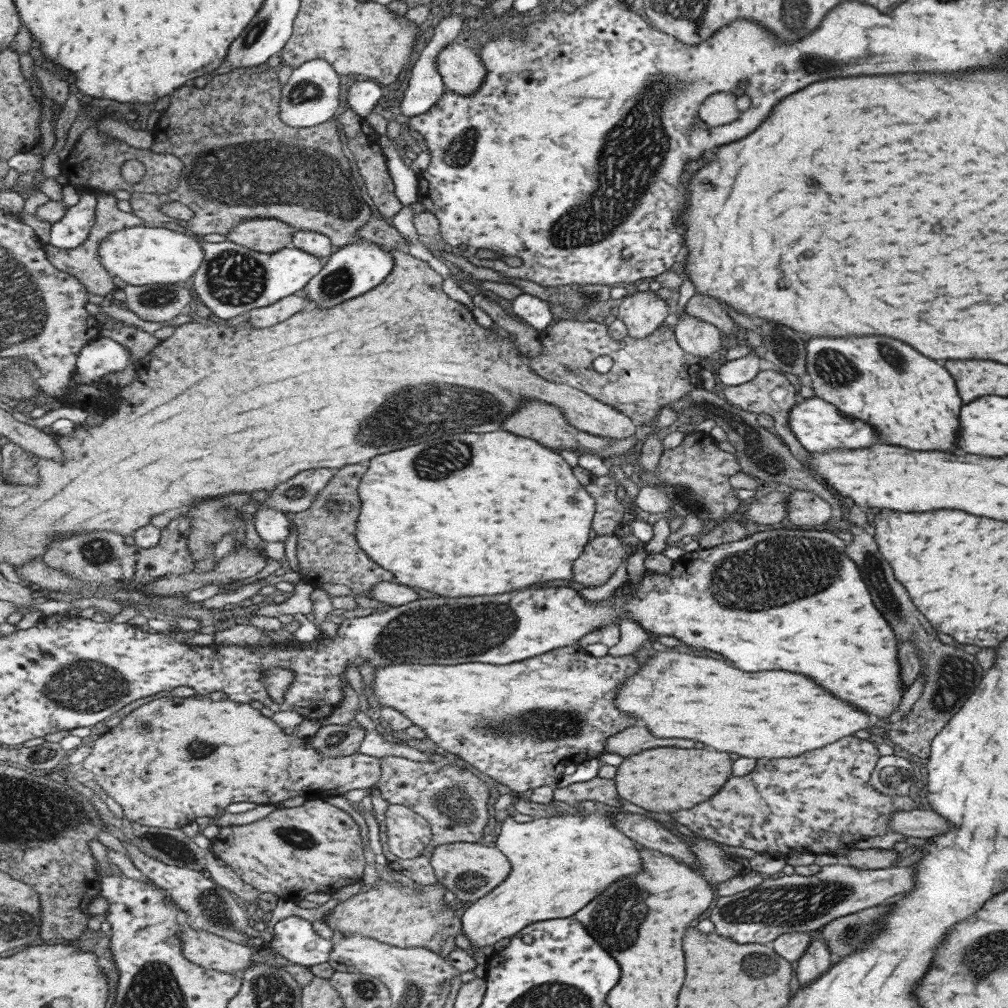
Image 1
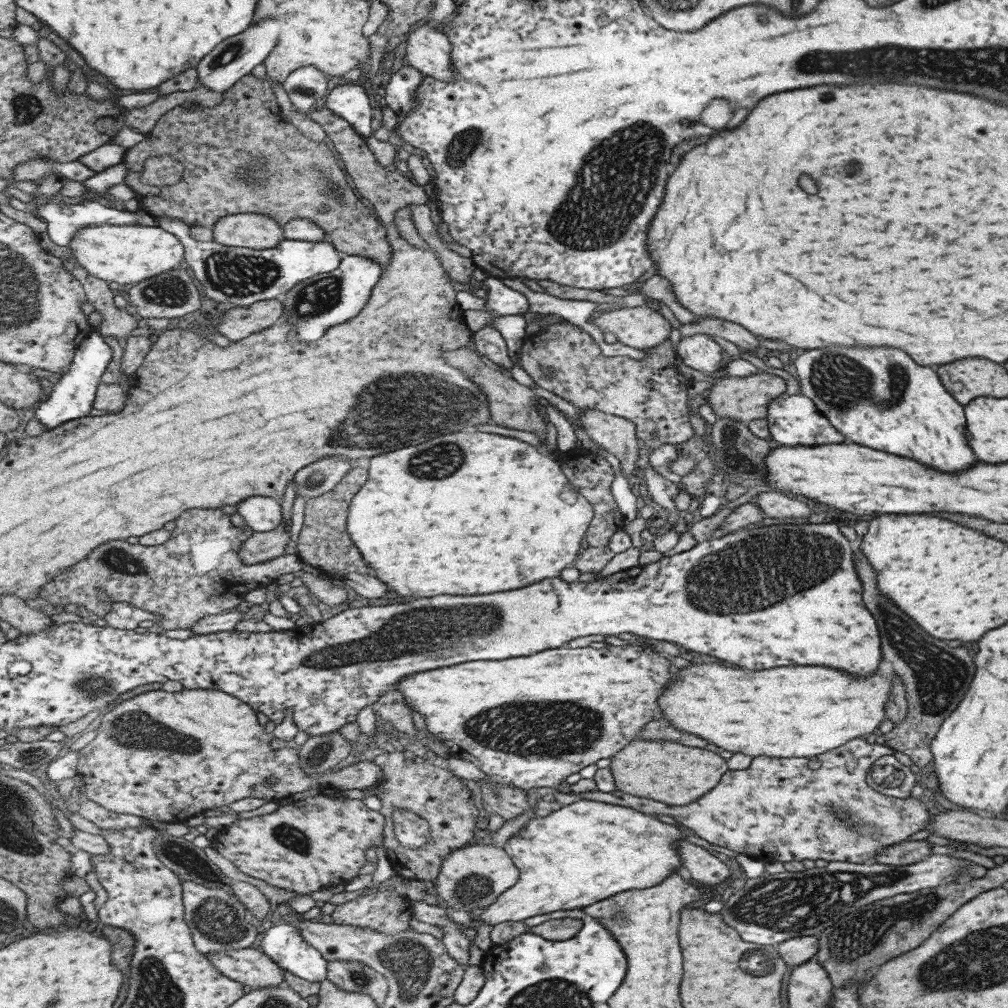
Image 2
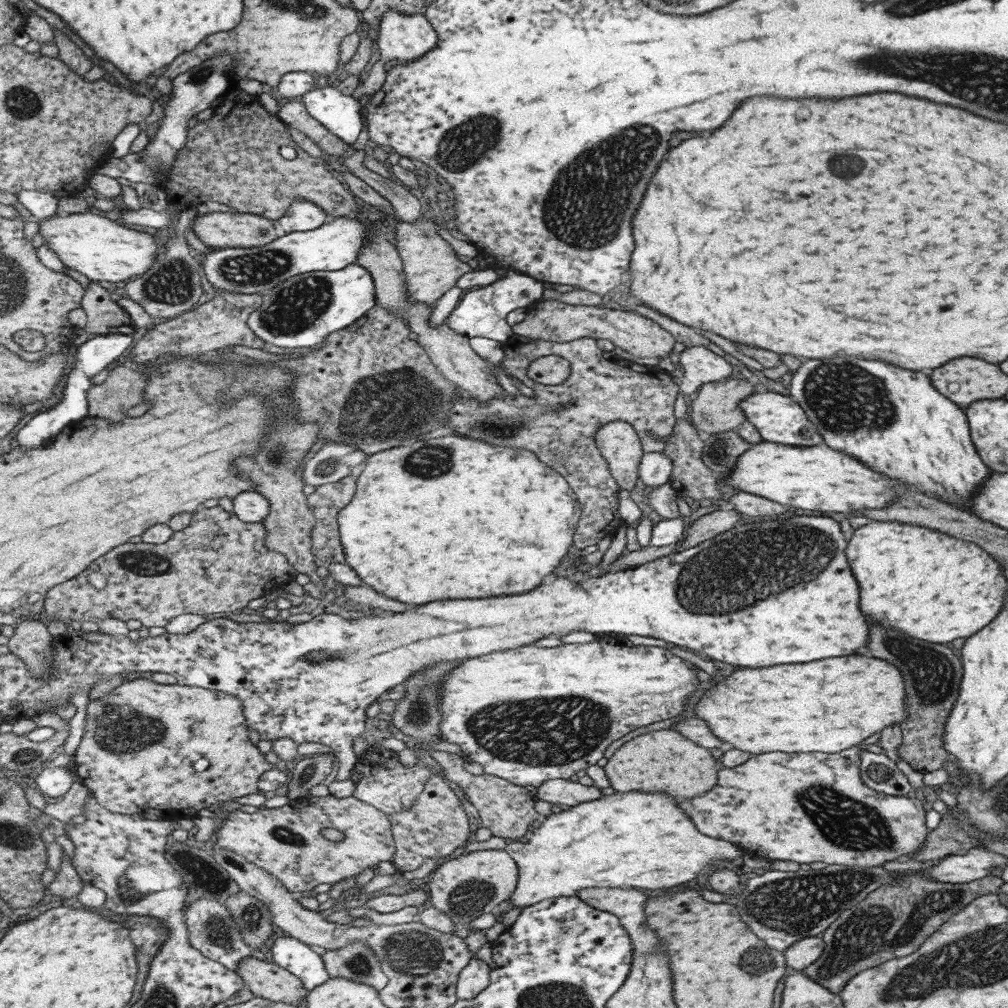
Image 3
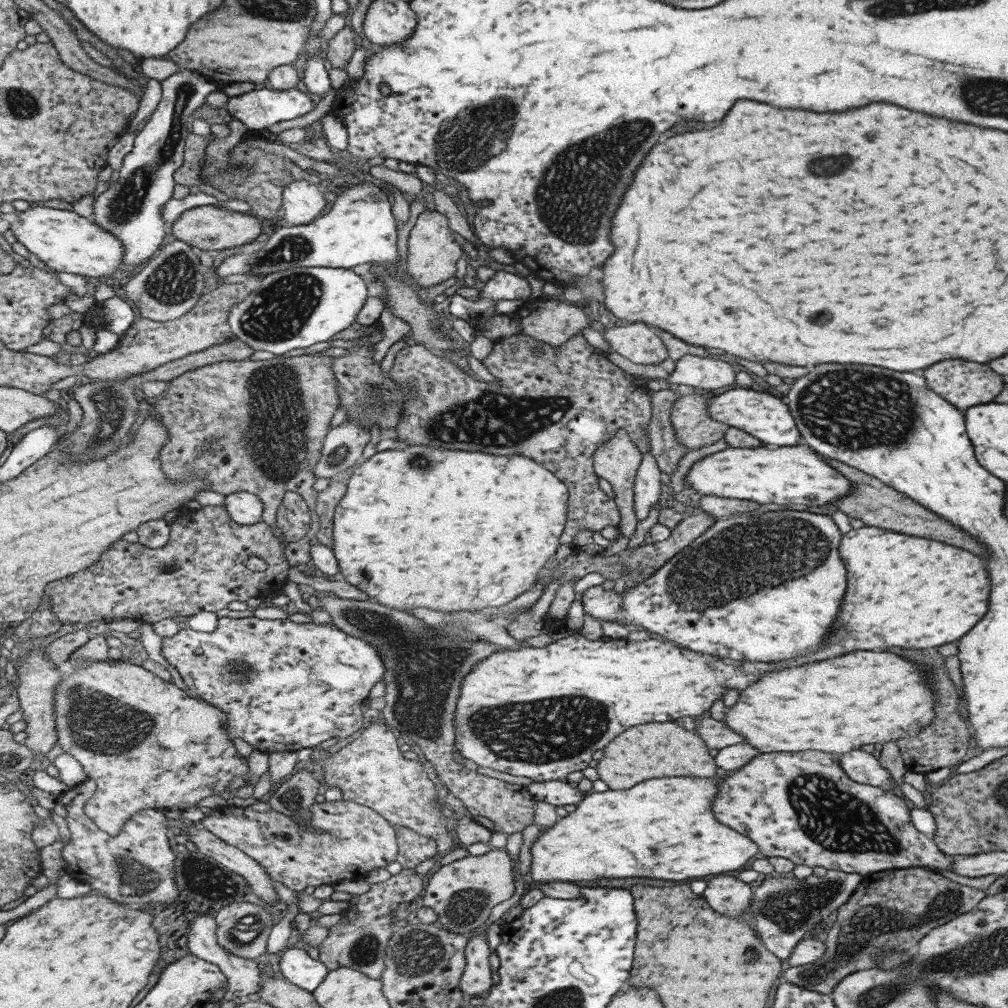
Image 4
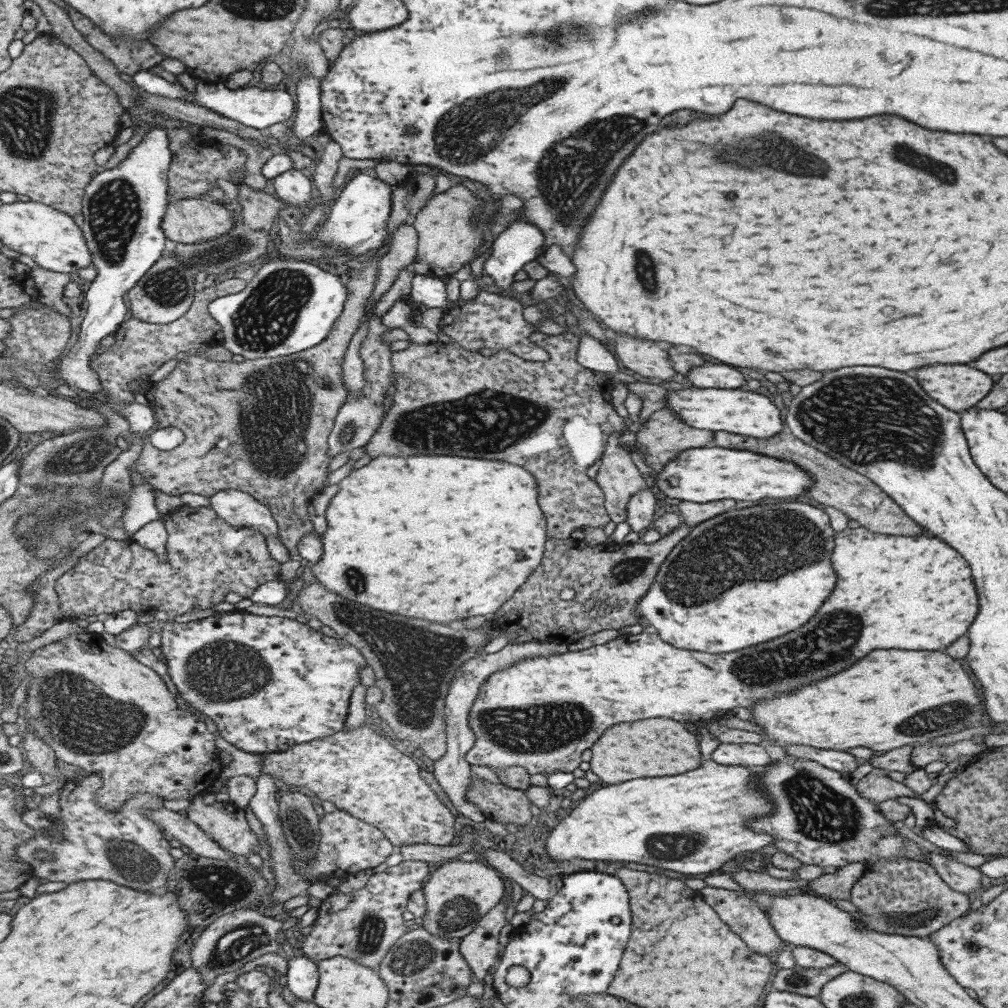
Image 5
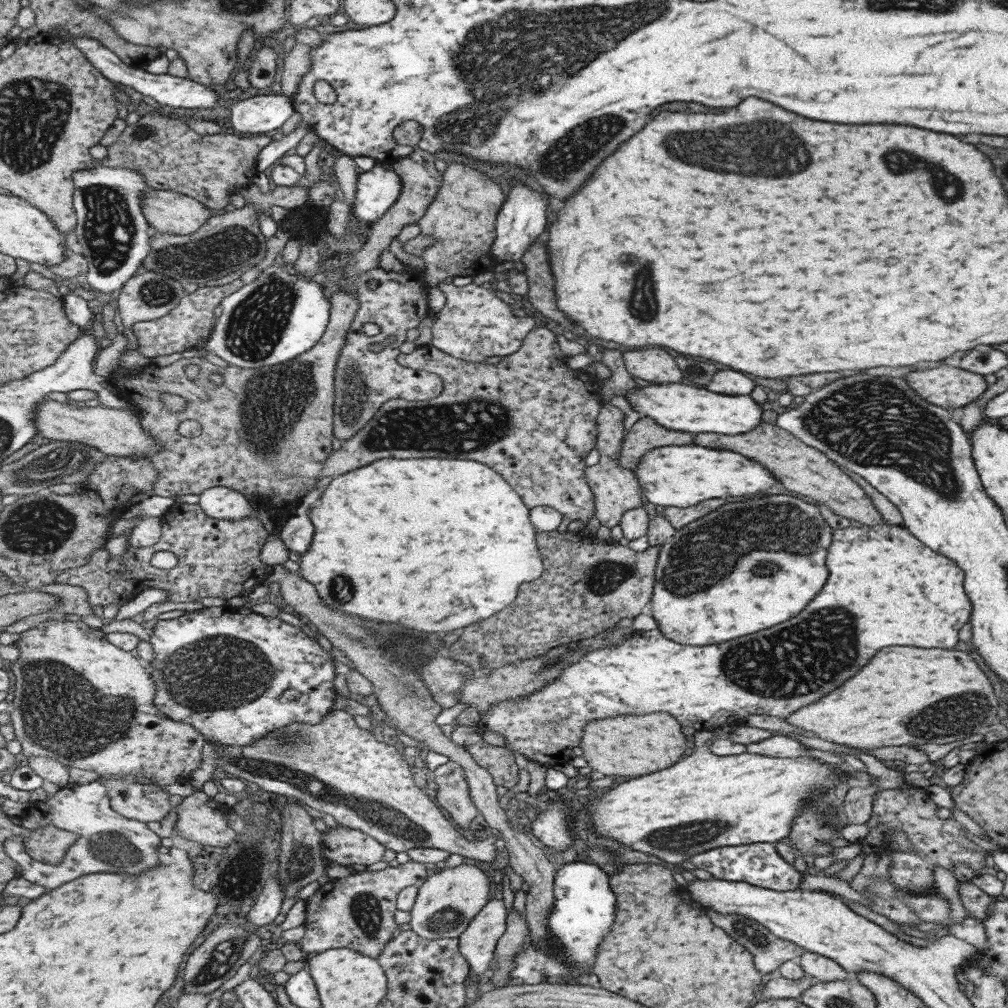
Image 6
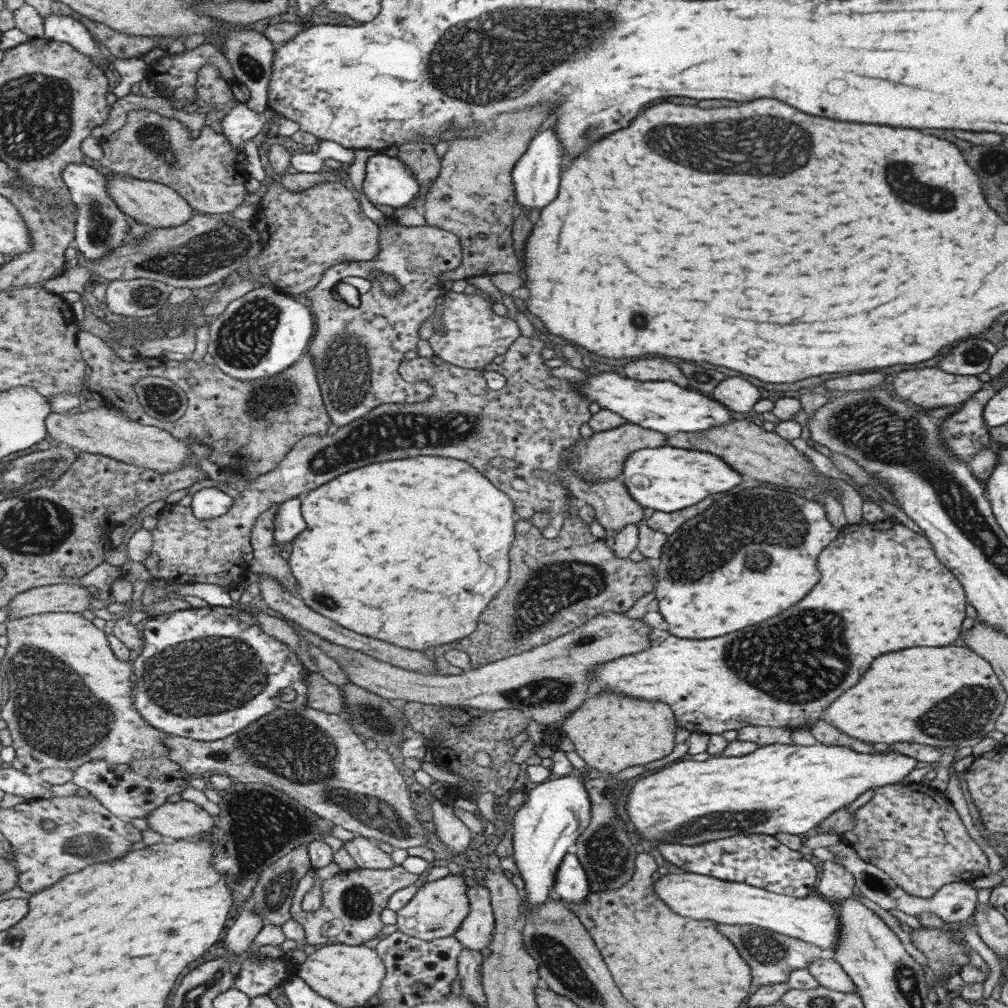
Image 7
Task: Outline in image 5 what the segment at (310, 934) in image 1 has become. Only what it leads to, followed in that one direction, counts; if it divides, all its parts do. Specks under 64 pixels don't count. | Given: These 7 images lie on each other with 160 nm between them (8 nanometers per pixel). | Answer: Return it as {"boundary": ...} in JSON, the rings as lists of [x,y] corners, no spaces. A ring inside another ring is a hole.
{"boundary":[[[304,956],[288,962],[286,992],[289,996],[313,1001],[320,983],[320,970],[317,961]]]}

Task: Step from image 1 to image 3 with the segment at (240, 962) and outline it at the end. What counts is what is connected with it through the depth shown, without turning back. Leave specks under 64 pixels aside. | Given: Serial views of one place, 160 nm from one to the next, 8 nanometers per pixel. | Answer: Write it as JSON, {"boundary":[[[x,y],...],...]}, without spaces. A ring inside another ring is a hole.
{"boundary":[[[248,956],[236,971],[257,997],[299,1006],[309,994],[300,978],[279,966],[269,956],[265,959]]]}

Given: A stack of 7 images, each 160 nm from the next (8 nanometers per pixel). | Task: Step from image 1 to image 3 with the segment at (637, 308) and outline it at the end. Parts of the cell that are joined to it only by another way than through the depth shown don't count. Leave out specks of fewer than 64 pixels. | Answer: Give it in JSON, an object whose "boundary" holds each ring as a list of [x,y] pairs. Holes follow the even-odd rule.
{"boundary":[[[539,298],[527,307],[525,318],[510,326],[512,334],[551,342],[569,342],[578,338],[605,338],[637,358],[660,358],[670,354],[674,340],[671,334],[655,322],[633,312],[609,310],[600,306],[565,304],[553,299]]]}

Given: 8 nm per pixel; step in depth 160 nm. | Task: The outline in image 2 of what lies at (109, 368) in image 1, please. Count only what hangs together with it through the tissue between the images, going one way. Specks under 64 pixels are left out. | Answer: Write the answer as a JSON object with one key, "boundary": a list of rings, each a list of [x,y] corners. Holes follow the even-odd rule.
{"boundary":[[[97,330],[80,344],[76,349],[76,355],[72,360],[72,366],[69,367],[69,372],[60,378],[47,399],[34,408],[34,417],[45,430],[51,430],[63,423],[89,416],[89,412],[94,408],[102,375],[108,369],[113,357],[114,348],[109,339],[102,336]]]}

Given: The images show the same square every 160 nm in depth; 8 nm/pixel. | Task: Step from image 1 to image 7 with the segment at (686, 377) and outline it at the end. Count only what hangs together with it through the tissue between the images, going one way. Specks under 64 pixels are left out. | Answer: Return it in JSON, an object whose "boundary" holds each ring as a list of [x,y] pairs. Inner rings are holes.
{"boundary":[[[519,335],[510,345],[509,348],[504,352],[504,359],[501,363],[489,363],[485,366],[482,366],[480,369],[466,369],[466,368],[459,368],[458,366],[453,366],[448,362],[443,362],[439,357],[435,357],[433,354],[428,356],[427,358],[423,358],[422,356],[417,356],[414,359],[406,360],[400,364],[400,373],[403,375],[403,379],[407,383],[414,383],[418,382],[419,384],[427,384],[430,389],[429,398],[424,400],[420,403],[413,403],[413,404],[384,404],[380,407],[374,408],[371,412],[368,412],[363,418],[354,420],[352,423],[345,425],[344,427],[338,427],[337,431],[333,434],[329,435],[311,435],[307,438],[302,438],[299,443],[292,448],[291,452],[280,462],[280,466],[276,469],[273,469],[271,472],[264,474],[263,476],[259,477],[255,480],[248,480],[246,483],[246,487],[240,492],[238,498],[235,499],[235,504],[232,506],[232,510],[228,512],[227,515],[220,516],[216,519],[211,520],[201,520],[199,517],[195,515],[192,511],[192,507],[189,506],[179,506],[178,504],[175,507],[171,508],[171,510],[163,510],[160,514],[156,515],[158,522],[156,524],[156,528],[152,531],[153,532],[153,546],[148,556],[148,559],[145,560],[144,565],[151,573],[152,577],[155,578],[163,578],[169,580],[169,582],[179,582],[179,583],[209,583],[209,584],[216,584],[219,586],[224,586],[227,590],[231,590],[236,586],[243,584],[245,578],[247,578],[247,574],[249,574],[249,562],[245,561],[243,558],[243,554],[253,554],[253,545],[252,545],[252,538],[253,538],[253,528],[256,527],[256,522],[259,520],[260,516],[267,512],[269,509],[274,508],[274,505],[281,505],[288,500],[293,500],[297,497],[302,497],[309,491],[315,490],[319,488],[319,486],[323,486],[327,484],[329,480],[333,480],[333,478],[337,478],[338,476],[344,475],[346,472],[351,472],[355,470],[355,468],[361,468],[363,466],[369,466],[370,464],[380,463],[380,462],[387,462],[387,460],[401,460],[401,458],[409,458],[409,456],[443,456],[445,458],[453,458],[455,460],[463,460],[468,461],[469,464],[472,465],[473,468],[476,468],[477,472],[481,472],[481,476],[485,476],[493,486],[497,486],[501,492],[504,492],[513,503],[514,512],[518,518],[530,518],[536,512],[548,512],[550,514],[548,516],[549,526],[547,528],[543,528],[540,530],[540,533],[548,539],[555,538],[557,533],[561,529],[561,524],[563,524],[564,515],[569,514],[567,510],[567,505],[565,499],[563,499],[567,494],[570,494],[566,488],[563,488],[560,485],[560,478],[567,475],[565,470],[560,470],[560,462],[563,459],[568,458],[568,452],[572,449],[572,446],[576,443],[576,440],[579,439],[579,426],[581,424],[587,424],[589,417],[591,414],[587,409],[588,402],[584,399],[584,396],[579,393],[579,389],[577,389],[577,384],[570,384],[565,379],[553,378],[549,375],[549,369],[545,368],[543,365],[543,359],[539,356],[539,352],[543,350],[544,344],[537,336],[533,335],[532,337],[523,337]],[[485,370],[494,370],[495,372],[499,372],[501,376],[505,377],[505,386],[501,388],[501,390],[489,390],[486,386],[485,382]],[[495,456],[501,456],[501,458],[507,458],[507,460],[513,460],[517,467],[515,468],[495,468],[489,465],[489,460],[491,458],[495,458]],[[536,472],[547,472],[549,475],[553,475],[556,480],[546,480],[542,477],[537,476]]]}

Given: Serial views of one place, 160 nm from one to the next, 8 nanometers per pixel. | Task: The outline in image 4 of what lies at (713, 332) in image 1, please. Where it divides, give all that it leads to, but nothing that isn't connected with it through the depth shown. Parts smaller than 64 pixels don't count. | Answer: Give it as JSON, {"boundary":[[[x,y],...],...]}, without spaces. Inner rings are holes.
{"boundary":[[[687,354],[674,361],[674,369],[666,378],[672,387],[685,385],[697,391],[708,392],[735,383],[731,364],[718,360]]]}

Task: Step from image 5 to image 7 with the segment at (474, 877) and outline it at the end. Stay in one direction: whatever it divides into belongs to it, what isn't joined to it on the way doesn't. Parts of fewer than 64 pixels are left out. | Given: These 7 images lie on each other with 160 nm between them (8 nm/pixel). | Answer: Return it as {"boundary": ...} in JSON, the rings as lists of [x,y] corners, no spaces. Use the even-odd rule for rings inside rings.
{"boundary":[[[448,874],[445,878],[423,883],[407,904],[397,912],[396,928],[404,932],[405,936],[426,941],[455,935],[469,912],[467,884],[463,881],[464,877],[463,874],[454,876]]]}

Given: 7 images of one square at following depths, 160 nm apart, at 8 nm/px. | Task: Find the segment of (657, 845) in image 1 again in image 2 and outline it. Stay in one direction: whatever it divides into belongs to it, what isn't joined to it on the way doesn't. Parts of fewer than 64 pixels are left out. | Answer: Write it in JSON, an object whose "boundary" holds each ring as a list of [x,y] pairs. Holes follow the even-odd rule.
{"boundary":[[[685,839],[676,840],[676,847],[681,864],[689,872],[691,879],[704,886],[728,881],[731,869],[721,856],[693,845]]]}

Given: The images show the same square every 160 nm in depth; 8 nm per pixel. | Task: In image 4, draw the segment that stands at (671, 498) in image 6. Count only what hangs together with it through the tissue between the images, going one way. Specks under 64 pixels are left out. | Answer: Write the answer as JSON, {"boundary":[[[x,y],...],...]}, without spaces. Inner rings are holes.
{"boundary":[[[807,445],[757,448],[727,447],[696,460],[680,478],[705,496],[751,500],[759,504],[823,506],[852,491],[852,484]]]}

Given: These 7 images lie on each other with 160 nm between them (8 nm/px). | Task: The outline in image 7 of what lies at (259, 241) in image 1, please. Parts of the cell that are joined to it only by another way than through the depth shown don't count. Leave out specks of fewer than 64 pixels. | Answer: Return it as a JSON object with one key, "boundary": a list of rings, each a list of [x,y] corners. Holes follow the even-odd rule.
{"boundary":[[[107,171],[107,175],[108,193],[123,212],[139,223],[150,224],[155,229],[160,229],[188,223],[195,216],[192,205],[169,185],[117,172]]]}

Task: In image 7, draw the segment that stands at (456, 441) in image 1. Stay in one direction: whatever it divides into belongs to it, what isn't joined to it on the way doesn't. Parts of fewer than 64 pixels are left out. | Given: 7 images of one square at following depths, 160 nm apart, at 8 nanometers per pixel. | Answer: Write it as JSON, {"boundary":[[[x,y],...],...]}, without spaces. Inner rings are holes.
{"boundary":[[[415,456],[407,460],[370,464],[365,468],[361,467],[359,470],[352,470],[338,476],[337,480],[309,491],[301,499],[301,510],[307,523],[307,530],[303,530],[303,534],[299,534],[291,542],[292,551],[288,560],[300,584],[297,595],[319,614],[335,620],[337,624],[353,632],[361,632],[365,636],[379,638],[379,640],[417,651],[424,651],[429,646],[457,642],[476,629],[475,624],[480,615],[479,612],[495,596],[495,592],[501,590],[503,584],[507,582],[510,571],[507,550],[512,544],[515,528],[513,522],[516,522],[517,515],[511,499],[499,488],[495,488],[491,482],[487,482],[468,461],[441,458],[441,456],[429,456],[429,458]]]}

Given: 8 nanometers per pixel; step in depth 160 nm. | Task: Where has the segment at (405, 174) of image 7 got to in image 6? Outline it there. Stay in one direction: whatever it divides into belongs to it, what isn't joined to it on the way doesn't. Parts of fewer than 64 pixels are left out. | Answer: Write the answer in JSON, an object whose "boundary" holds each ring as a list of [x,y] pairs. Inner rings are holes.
{"boundary":[[[376,161],[372,169],[361,172],[358,178],[356,199],[352,202],[354,218],[371,229],[391,210],[403,190],[401,175]]]}

